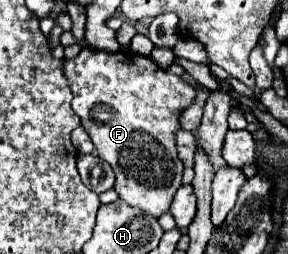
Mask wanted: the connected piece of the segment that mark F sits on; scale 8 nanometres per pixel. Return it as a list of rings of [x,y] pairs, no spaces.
[[[81,49],[77,57],[63,61],[63,73],[73,93],[73,111],[79,115],[81,125],[89,133],[97,155],[105,159],[117,175],[115,191],[131,207],[137,207],[159,219],[163,213],[169,211],[173,195],[181,185],[183,163],[179,161],[175,151],[175,129],[179,125],[179,111],[191,105],[191,101],[195,99],[195,89],[181,77],[159,69],[149,57],[131,51],[103,53]]]

